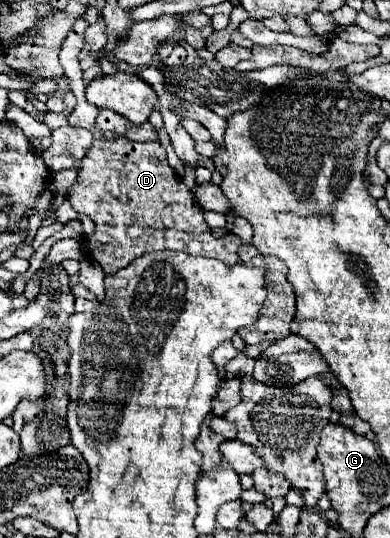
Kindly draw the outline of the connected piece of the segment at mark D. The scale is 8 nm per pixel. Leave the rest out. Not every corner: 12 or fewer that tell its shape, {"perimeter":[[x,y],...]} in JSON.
{"perimeter":[[93,132],[67,198],[95,222],[87,256],[113,274],[153,250],[235,266],[161,142]]}

